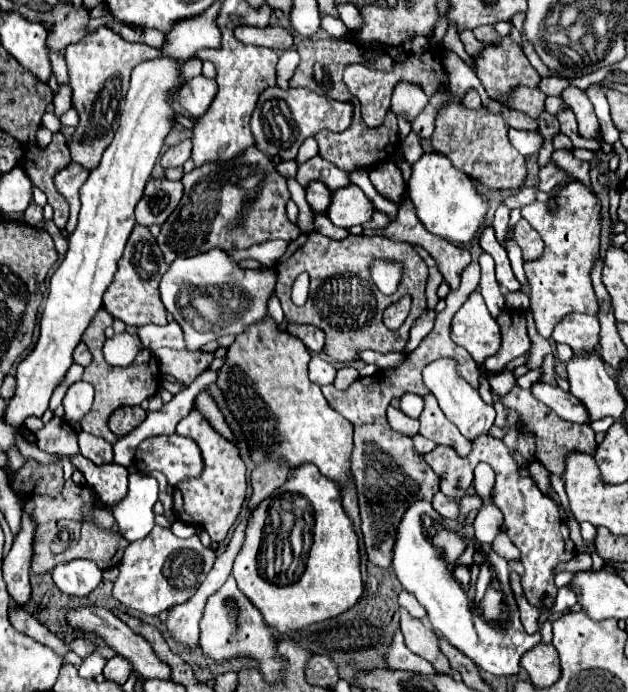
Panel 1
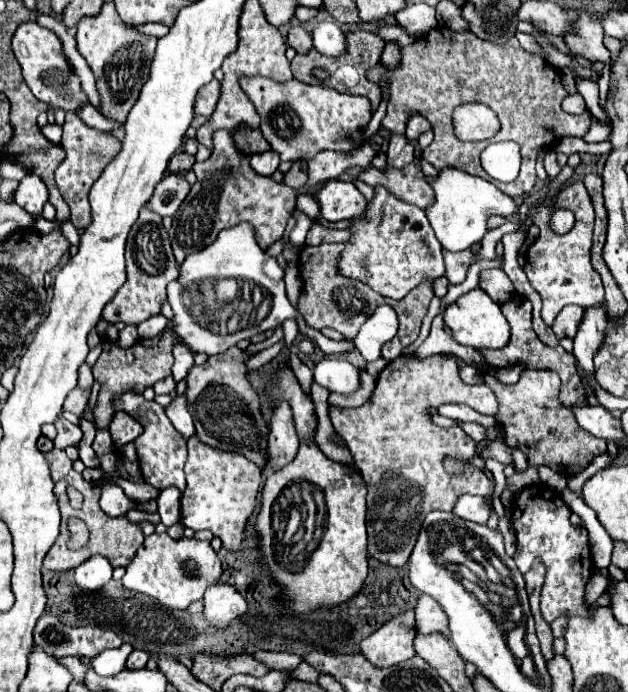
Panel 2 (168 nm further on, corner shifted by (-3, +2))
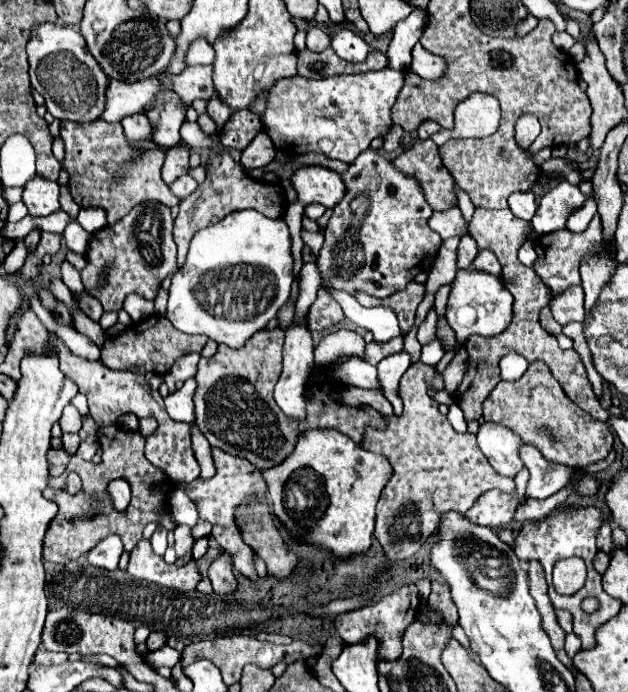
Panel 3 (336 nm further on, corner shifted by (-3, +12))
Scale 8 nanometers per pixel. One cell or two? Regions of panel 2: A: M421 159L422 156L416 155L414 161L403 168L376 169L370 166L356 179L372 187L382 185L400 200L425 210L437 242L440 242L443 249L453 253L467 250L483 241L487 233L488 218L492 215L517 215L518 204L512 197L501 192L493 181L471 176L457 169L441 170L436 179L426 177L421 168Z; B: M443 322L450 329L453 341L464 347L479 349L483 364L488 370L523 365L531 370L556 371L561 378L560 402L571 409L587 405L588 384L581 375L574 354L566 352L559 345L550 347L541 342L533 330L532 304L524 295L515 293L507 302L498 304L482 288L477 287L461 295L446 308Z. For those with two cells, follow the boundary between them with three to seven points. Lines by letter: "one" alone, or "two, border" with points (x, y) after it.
A: two, border (427, 177), (426, 179), (433, 193), (433, 202), (425, 210)
B: two, border (501, 304), (500, 311), (510, 328), (509, 340), (499, 348), (479, 349)

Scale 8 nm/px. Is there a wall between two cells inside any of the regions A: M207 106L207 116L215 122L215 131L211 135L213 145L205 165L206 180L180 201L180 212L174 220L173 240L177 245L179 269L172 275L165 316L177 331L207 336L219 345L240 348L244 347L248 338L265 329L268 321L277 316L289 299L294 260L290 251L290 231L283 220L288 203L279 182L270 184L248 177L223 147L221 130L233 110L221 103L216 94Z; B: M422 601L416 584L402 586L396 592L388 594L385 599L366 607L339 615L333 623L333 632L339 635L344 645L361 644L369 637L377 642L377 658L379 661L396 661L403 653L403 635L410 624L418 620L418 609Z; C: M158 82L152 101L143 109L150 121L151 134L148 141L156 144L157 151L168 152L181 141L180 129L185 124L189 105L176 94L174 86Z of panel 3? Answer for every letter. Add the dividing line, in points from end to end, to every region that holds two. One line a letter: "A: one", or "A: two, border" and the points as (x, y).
A: two, border (282, 217), (268, 217), (252, 208), (232, 211), (203, 227), (191, 239), (180, 267)
B: one
C: one

